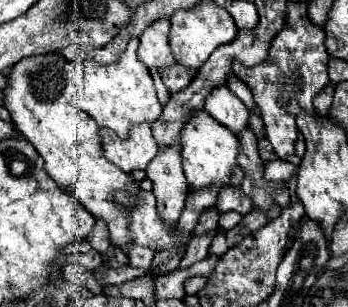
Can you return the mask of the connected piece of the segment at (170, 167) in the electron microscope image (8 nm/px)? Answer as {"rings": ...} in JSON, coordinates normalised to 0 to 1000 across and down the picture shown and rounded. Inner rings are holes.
{"rings":[[[506,463],[494,476],[460,482],[448,515],[420,547],[420,573],[443,599],[437,625],[454,658],[454,697],[489,730],[511,723],[540,638],[540,599],[517,515],[517,463]]]}

